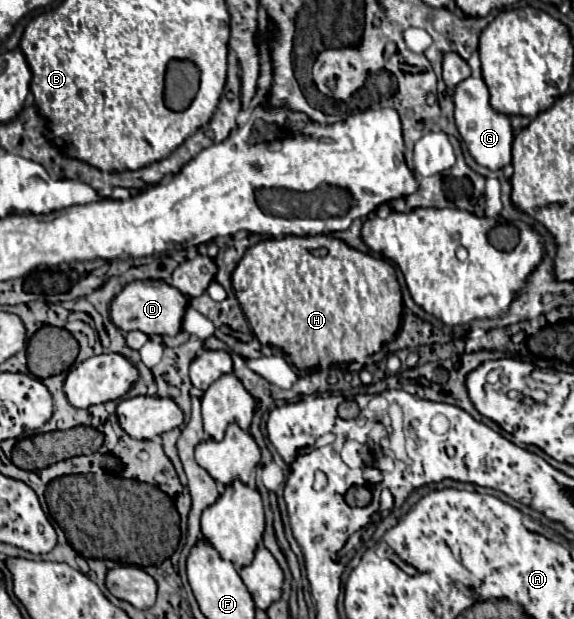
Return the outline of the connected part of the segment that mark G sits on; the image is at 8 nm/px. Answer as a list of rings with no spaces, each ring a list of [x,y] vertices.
[[[468,76],[466,80],[462,80],[462,84],[454,88],[454,104],[456,104],[456,128],[464,138],[474,160],[480,166],[486,166],[488,170],[498,170],[508,166],[512,162],[514,132],[508,116],[496,112],[490,106],[490,92],[486,82],[476,76]]]

